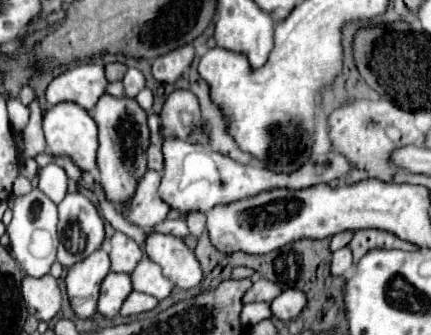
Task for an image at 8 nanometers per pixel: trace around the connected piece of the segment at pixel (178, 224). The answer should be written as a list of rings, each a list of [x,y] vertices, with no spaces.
[[[166,219],[158,225],[154,225],[152,231],[154,233],[170,233],[174,237],[186,237],[188,235],[188,227],[186,227],[184,219]]]

